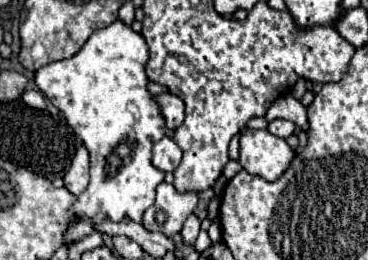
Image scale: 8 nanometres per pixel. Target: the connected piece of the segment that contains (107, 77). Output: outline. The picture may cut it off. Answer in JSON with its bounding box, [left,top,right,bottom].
[34,20,166,244]

